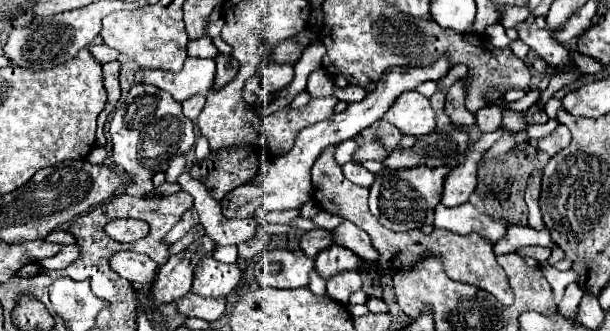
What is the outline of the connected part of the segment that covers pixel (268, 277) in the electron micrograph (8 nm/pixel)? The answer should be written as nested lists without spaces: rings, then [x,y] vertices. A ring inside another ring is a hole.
[[[264,249],[256,264],[256,280],[270,288],[300,288],[308,284],[314,260],[300,251]]]

